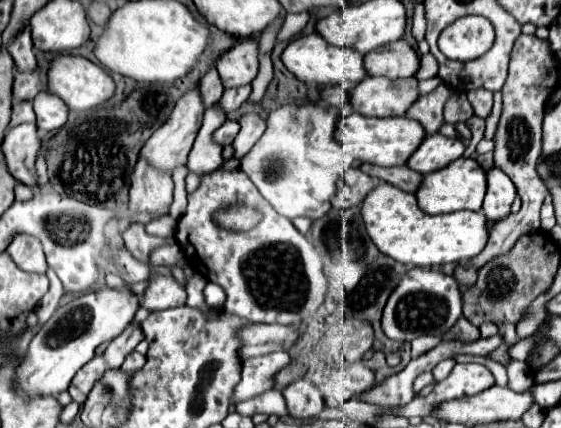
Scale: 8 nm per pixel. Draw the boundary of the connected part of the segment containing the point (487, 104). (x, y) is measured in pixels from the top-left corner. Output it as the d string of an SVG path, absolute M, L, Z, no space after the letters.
M477 89L477 91L469 91L467 97L469 97L469 103L473 105L475 115L481 119L487 119L493 107L493 93L485 89Z

